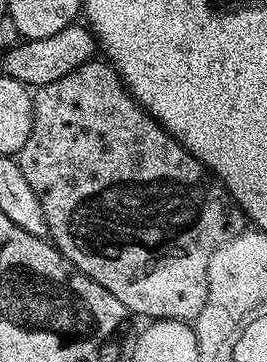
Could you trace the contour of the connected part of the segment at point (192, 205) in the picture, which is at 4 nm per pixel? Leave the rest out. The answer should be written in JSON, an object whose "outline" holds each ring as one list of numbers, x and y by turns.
{"outline":[[96,58,85,62,85,66,77,66,77,70,65,74,65,78,57,78,57,82,49,82,45,86,34,89,33,126,29,134,29,142,17,153,19,169,25,174,25,182,33,186,33,194,41,204,47,223,47,236,50,243,58,248,59,253,79,272,84,272,97,286,105,286,121,306,127,308,134,316,147,316,153,320,185,320,193,322,205,310,205,298,209,298,209,262,213,262,213,254,225,246,233,237,245,228,245,217,235,199,228,194,227,188,201,161,196,158,180,140,171,135,149,113,144,112,141,105,131,97,119,73,107,63,106,59]]}

